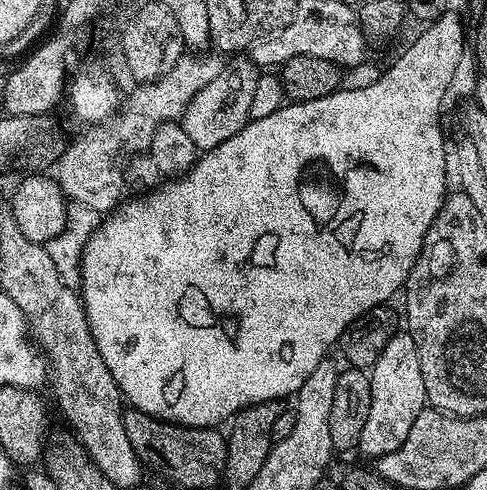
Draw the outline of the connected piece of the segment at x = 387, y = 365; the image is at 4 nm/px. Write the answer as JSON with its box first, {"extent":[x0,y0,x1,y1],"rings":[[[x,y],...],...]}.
{"extent":[357,333,428,461],"rings":[[[395,333],[388,345],[384,345],[384,353],[380,353],[368,374],[372,389],[372,409],[368,409],[368,421],[364,421],[364,433],[360,433],[357,450],[363,451],[371,461],[377,461],[404,445],[416,417],[428,407],[416,341],[412,341],[408,333]]]}

